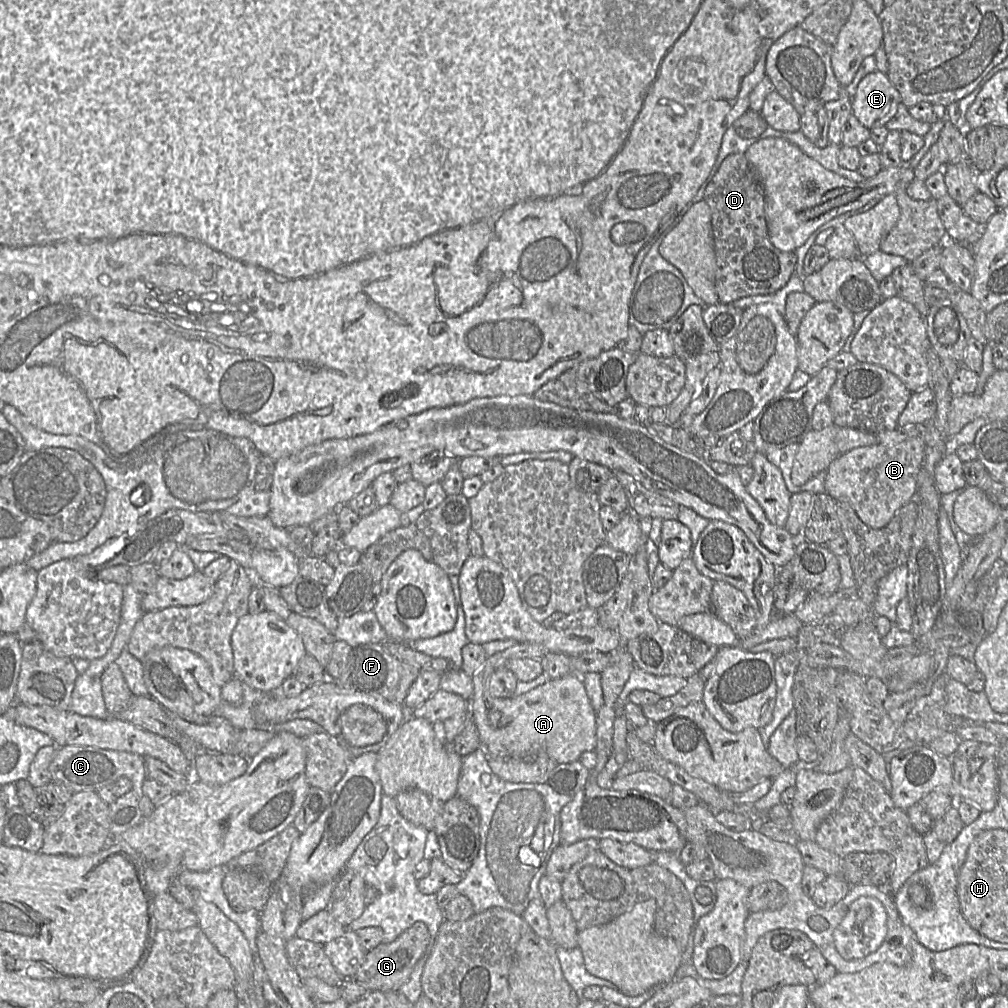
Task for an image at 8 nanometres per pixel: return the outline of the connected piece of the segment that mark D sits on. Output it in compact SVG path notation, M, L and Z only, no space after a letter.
M732 153L724 158L707 183L702 200L711 211L719 302L732 304L743 297L771 295L781 290L795 274L797 256L779 250L771 242L764 193L744 153Z

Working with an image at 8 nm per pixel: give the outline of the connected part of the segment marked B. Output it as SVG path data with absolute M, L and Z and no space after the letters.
M922 434L895 445L877 444L851 449L840 454L826 469L824 490L833 499L847 502L866 525L883 528L915 494L925 449Z

